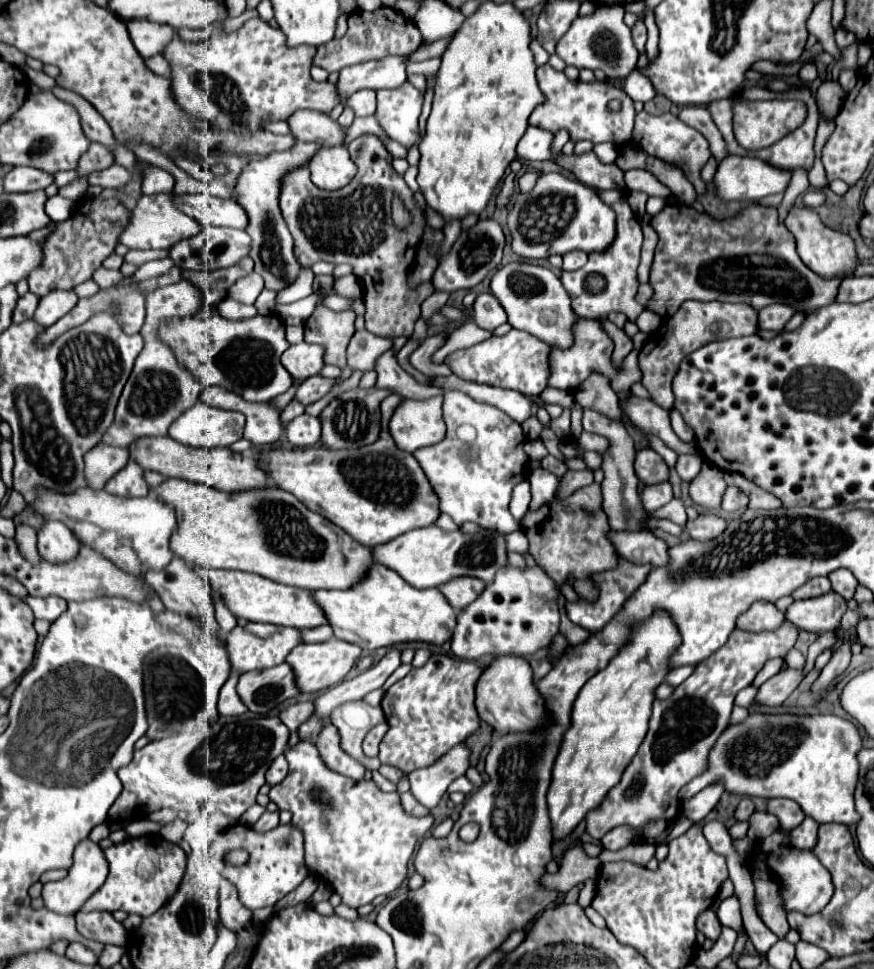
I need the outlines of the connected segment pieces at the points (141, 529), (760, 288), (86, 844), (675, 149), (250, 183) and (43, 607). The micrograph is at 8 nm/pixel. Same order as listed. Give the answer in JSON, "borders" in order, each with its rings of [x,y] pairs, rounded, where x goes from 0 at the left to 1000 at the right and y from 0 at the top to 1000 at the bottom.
{"borders":[[[[90,505],[90,509],[77,513],[49,507],[38,523],[51,536],[68,536],[79,542],[93,560],[106,564],[148,593],[186,587],[198,577],[193,558],[205,542],[205,529],[200,529],[200,525],[184,517],[175,507],[170,507],[168,513],[132,513],[118,505]]],[[[761,212],[761,216],[745,226],[745,234],[752,238],[754,251],[749,257],[743,286],[749,304],[740,317],[756,327],[768,327],[768,323],[772,323],[777,315],[786,309],[857,313],[864,319],[873,319],[882,313],[900,313],[907,315],[912,321],[928,323],[942,315],[953,313],[958,296],[965,290],[962,284],[955,284],[951,288],[935,284],[912,265],[910,247],[891,228],[887,214],[859,212],[848,216],[841,224],[820,228],[811,220],[800,220],[788,212]]],[[[102,866],[93,868],[86,874],[84,893],[79,895],[79,903],[74,907],[49,913],[51,938],[56,938],[61,942],[72,942],[72,944],[86,944],[95,936],[95,932],[120,911],[120,905],[122,905],[122,889],[116,880],[116,874],[111,870],[104,870]]],[[[738,115],[729,117],[727,131],[724,131],[724,139],[722,139],[720,150],[733,152],[740,160],[754,162],[754,164],[759,164],[763,168],[772,168],[779,176],[784,176],[786,185],[795,191],[797,199],[807,199],[807,193],[809,191],[802,187],[800,176],[809,168],[809,164],[814,162],[811,148],[809,148],[809,143],[800,135],[795,135],[788,129],[784,129],[781,125],[777,125],[770,117],[759,117],[754,121],[747,121],[747,119],[738,117]]],[[[340,146],[338,154],[333,154],[333,156],[310,158],[305,162],[289,164],[285,168],[285,172],[278,176],[278,181],[273,183],[271,203],[273,203],[273,212],[285,222],[283,240],[289,247],[287,267],[292,269],[292,280],[303,288],[303,298],[322,300],[331,292],[338,292],[342,282],[344,282],[344,273],[342,273],[342,269],[335,263],[335,245],[333,245],[333,240],[331,240],[331,236],[328,236],[328,232],[326,232],[326,228],[322,224],[317,201],[319,201],[319,187],[322,187],[322,183],[328,176],[349,170],[358,162],[358,158],[363,154],[365,154],[365,150]]],[[[29,616],[26,620],[35,626],[40,639],[51,639],[51,641],[63,641],[77,628],[77,620],[68,616]]]]}

